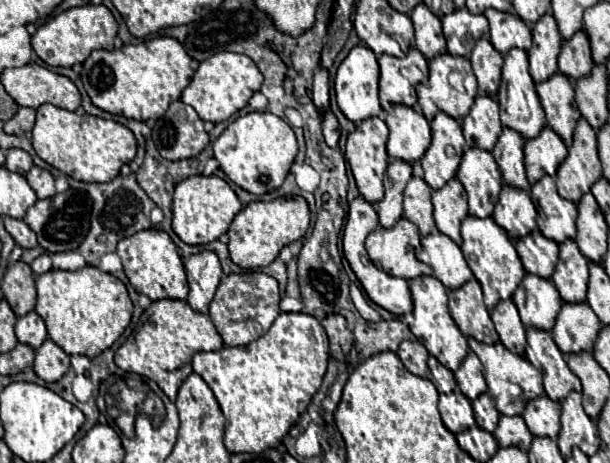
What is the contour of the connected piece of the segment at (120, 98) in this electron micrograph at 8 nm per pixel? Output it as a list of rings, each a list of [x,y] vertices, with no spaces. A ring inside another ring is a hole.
[[[152,38],[134,46],[122,46],[118,50],[94,50],[82,68],[82,84],[92,100],[94,106],[98,106],[100,110],[106,110],[110,114],[118,114],[118,116],[126,116],[126,118],[134,118],[134,120],[158,120],[162,118],[162,114],[168,110],[168,104],[178,100],[182,90],[190,84],[190,78],[194,74],[194,70],[190,68],[190,56],[186,54],[186,50],[182,48],[182,44],[176,38]]]

